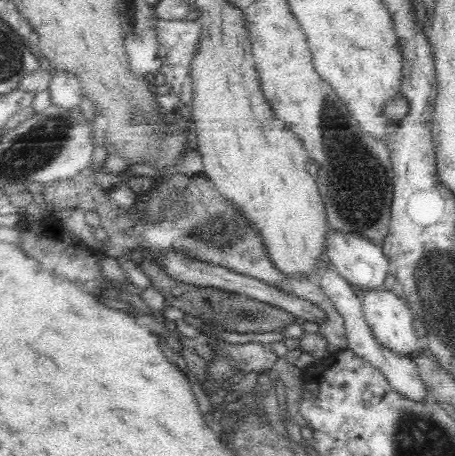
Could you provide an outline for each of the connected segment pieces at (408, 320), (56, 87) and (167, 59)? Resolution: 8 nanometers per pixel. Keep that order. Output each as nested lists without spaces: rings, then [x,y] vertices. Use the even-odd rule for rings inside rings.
[[[382,287],[366,289],[360,294],[360,297],[364,319],[368,323],[372,335],[380,341],[380,344],[396,353],[402,353],[402,355],[412,356],[414,352],[418,351],[413,312],[410,309],[410,304],[398,289],[392,291]]]
[[[55,72],[47,88],[52,105],[65,110],[80,108],[82,99],[82,85],[79,77],[70,72]]]
[[[155,20],[155,33],[158,37],[158,53],[162,60],[159,73],[166,78],[165,84],[170,84],[171,91],[180,97],[179,105],[192,106],[192,79],[190,79],[190,64],[198,48],[199,22],[196,20]]]

